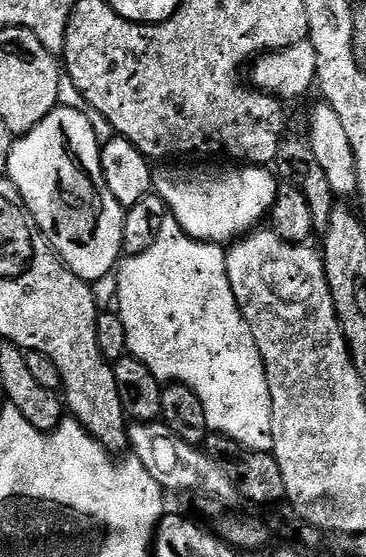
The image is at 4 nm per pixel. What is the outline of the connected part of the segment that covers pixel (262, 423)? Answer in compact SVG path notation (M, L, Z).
M166 216L161 221L161 228L157 232L157 238L150 244L147 250L142 254L126 257L116 271L117 314L121 317L121 330L125 333L125 346L129 349L126 351L132 357L140 360L155 375L158 382L162 384L180 384L188 386L190 390L193 390L197 399L203 404L205 425L214 435L230 438L230 440L239 443L240 446L244 446L247 450L269 452L273 449L273 433L269 430L271 428L271 398L267 376L265 375L265 365L261 359L259 348L255 344L255 336L251 336L251 328L245 323L241 309L237 306L235 292L231 292L231 280L227 280L225 255L226 251L218 243L199 242L196 238L189 237L172 216Z

